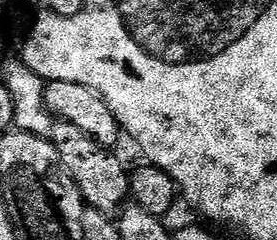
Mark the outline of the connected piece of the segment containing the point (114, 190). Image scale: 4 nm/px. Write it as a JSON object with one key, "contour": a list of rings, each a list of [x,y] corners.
{"contour":[[[56,120],[49,139],[61,155],[61,163],[67,168],[68,175],[77,183],[84,202],[92,209],[100,209],[102,213],[118,214],[131,192],[128,166],[123,166],[114,157],[116,154],[112,150],[85,135],[85,131],[81,131],[81,127],[77,127],[72,121]]]}

